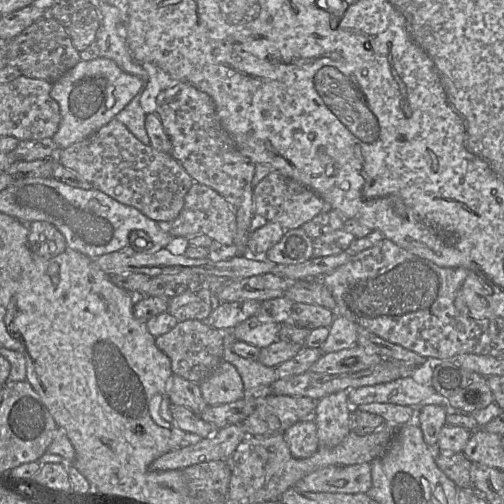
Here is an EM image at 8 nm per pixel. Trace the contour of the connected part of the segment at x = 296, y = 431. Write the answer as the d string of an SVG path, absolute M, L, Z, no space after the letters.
M313 419L295 423L283 435L292 456L297 459L312 456L320 447L317 427Z

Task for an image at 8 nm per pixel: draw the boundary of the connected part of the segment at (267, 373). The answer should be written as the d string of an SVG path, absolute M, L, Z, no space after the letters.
M219 330L223 335L223 361L235 366L243 385L245 395L250 397L271 394L269 386L278 379L275 367L268 367L257 360L250 360L237 355L233 349L236 340L232 330Z

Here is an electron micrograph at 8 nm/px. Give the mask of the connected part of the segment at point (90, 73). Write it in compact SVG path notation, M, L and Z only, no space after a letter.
M108 58L79 61L52 83L50 96L59 104L61 121L52 137L59 149L79 142L109 123L135 97L143 86L140 77L121 70Z

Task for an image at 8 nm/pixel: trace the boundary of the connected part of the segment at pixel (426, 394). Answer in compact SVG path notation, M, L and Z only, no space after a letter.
M412 377L353 388L347 392L347 395L352 408L376 402L411 406L416 410L425 405L439 405L446 409L447 414L463 413L451 408L447 400L433 386L421 385Z

